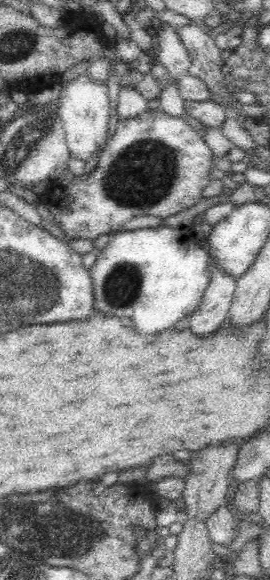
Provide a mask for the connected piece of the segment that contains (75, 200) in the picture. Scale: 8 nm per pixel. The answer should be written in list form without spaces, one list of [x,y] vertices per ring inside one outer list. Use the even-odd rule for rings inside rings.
[[[162,109],[142,111],[137,117],[118,119],[118,126],[111,139],[100,153],[97,167],[89,177],[75,175],[65,171],[61,177],[48,180],[48,186],[42,195],[42,202],[55,222],[61,224],[61,230],[69,239],[97,239],[104,234],[115,234],[123,223],[137,215],[168,218],[180,211],[196,205],[202,199],[203,190],[211,183],[211,171],[214,171],[215,155],[208,143],[186,120],[174,117]]]

